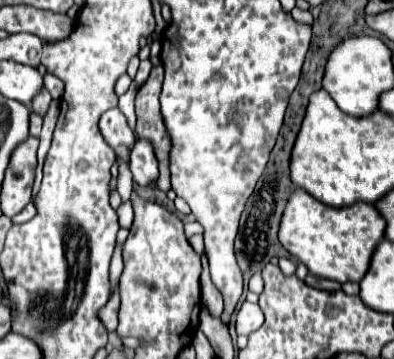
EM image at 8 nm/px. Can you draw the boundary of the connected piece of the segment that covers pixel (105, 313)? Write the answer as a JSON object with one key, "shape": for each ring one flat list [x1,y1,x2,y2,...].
{"shape":[[115,289,109,297,109,301,105,303,105,307,101,307,99,311,99,319,101,323,105,323,105,329,109,333,113,333,117,329,117,311,119,311,119,291]]}

